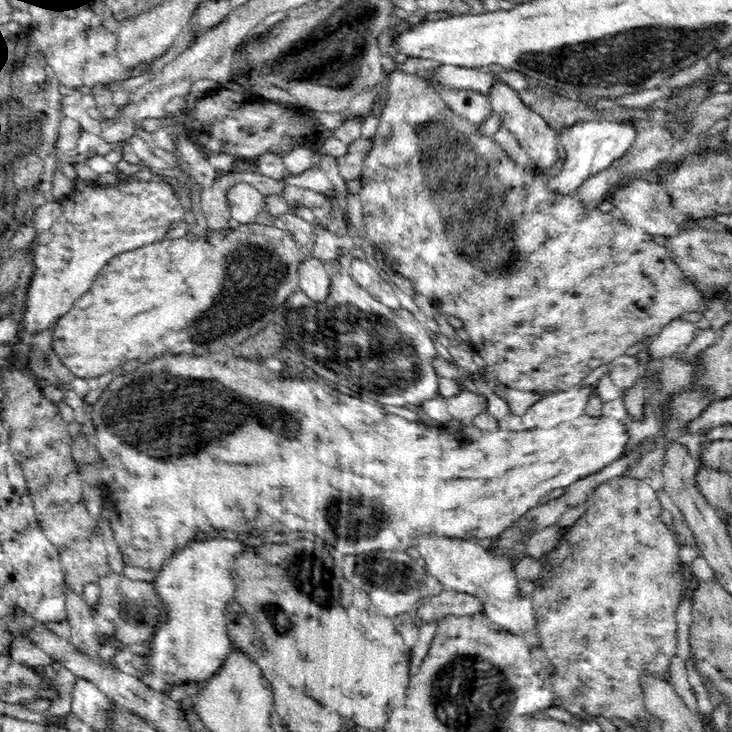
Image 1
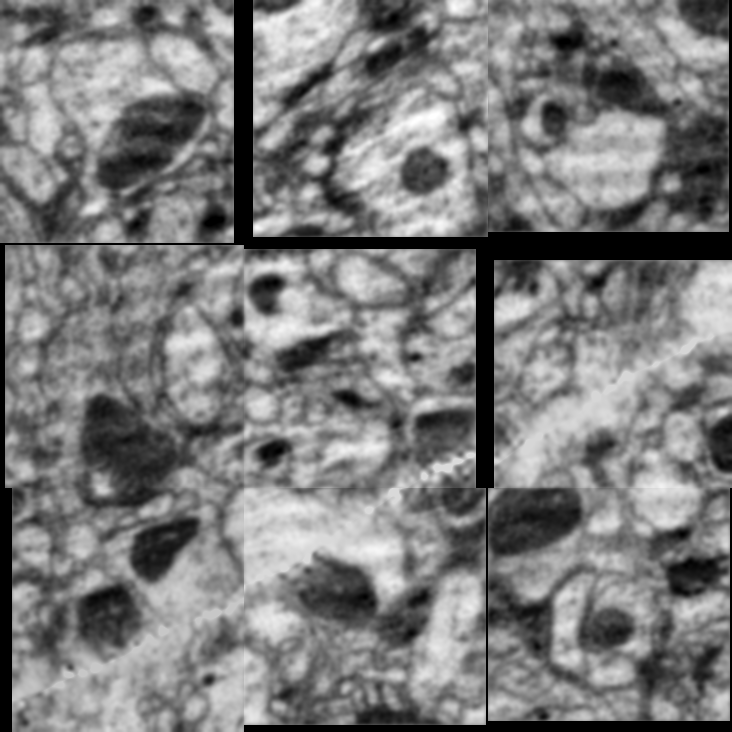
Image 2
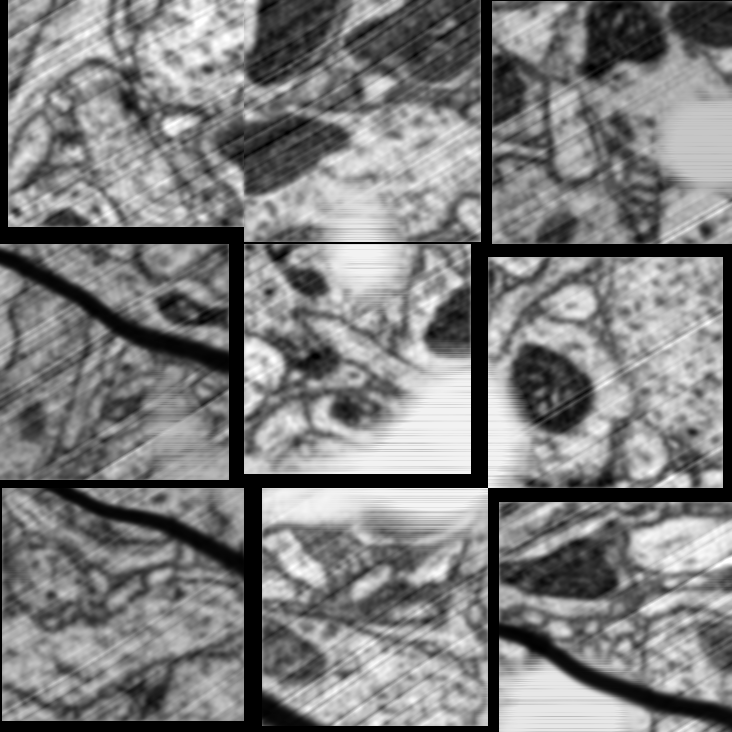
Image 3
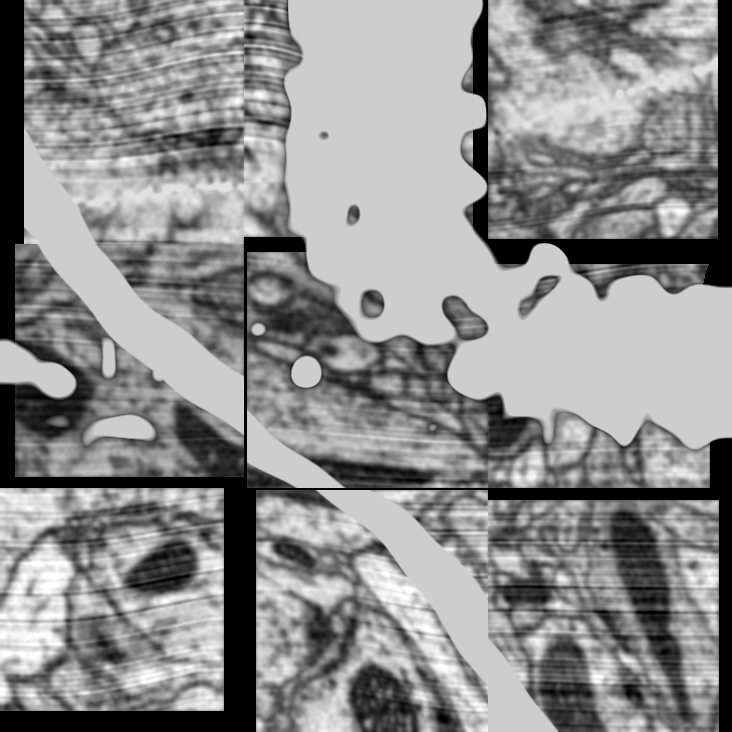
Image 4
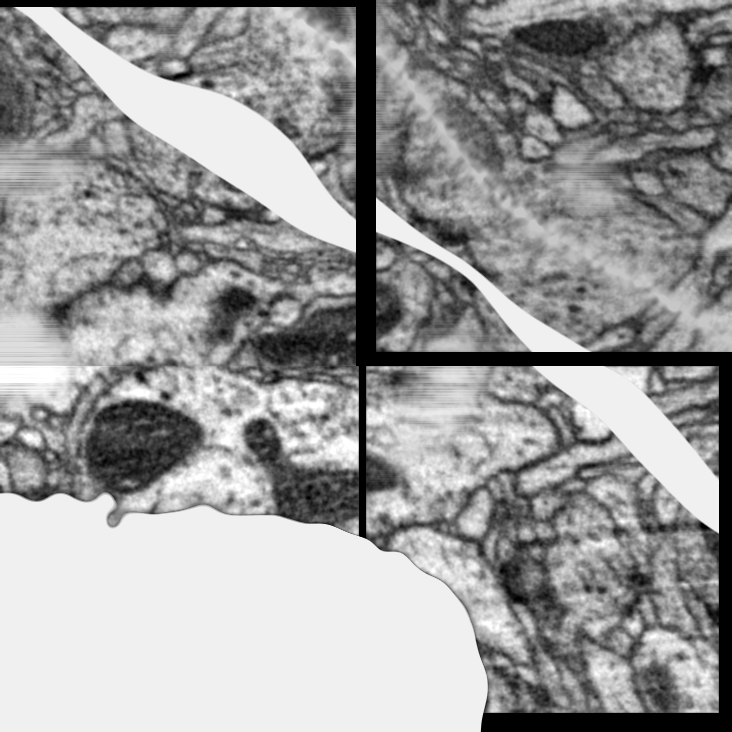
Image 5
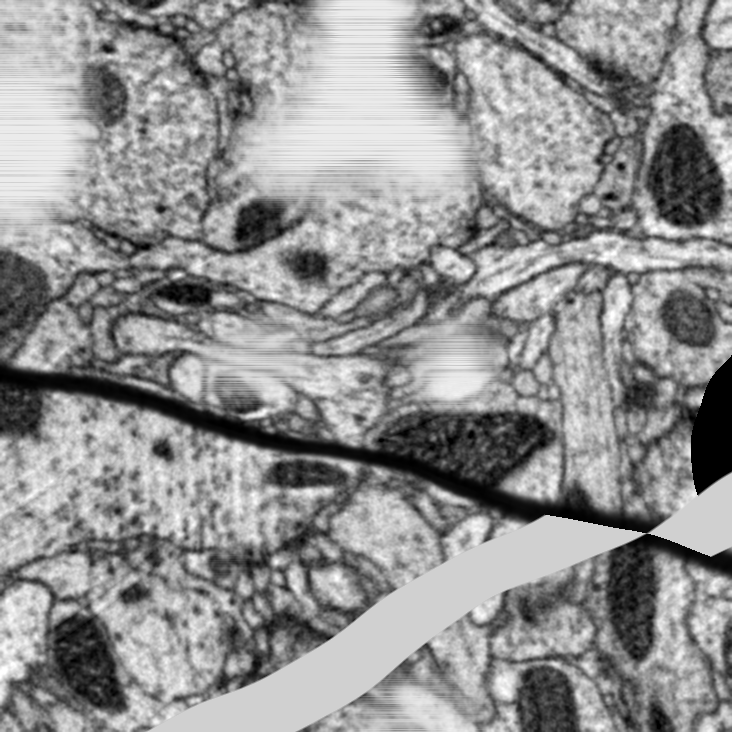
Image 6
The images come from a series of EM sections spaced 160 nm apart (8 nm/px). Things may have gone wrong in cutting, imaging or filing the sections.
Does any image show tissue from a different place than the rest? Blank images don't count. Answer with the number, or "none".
2

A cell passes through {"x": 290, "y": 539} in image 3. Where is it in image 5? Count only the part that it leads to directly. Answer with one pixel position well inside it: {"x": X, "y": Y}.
{"x": 536, "y": 121}

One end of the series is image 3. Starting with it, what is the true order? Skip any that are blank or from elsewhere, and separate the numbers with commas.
3, 1, 5, 4, 6

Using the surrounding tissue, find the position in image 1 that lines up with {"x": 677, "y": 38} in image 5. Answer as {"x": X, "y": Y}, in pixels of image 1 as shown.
{"x": 693, "y": 45}

